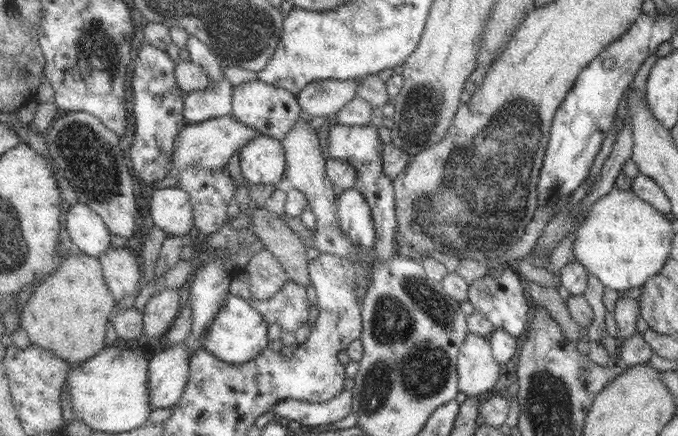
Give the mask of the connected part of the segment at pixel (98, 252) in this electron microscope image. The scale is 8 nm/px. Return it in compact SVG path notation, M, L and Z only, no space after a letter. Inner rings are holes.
M81 202L72 205L66 214L66 232L73 247L84 254L100 258L111 246L112 232L93 208Z

